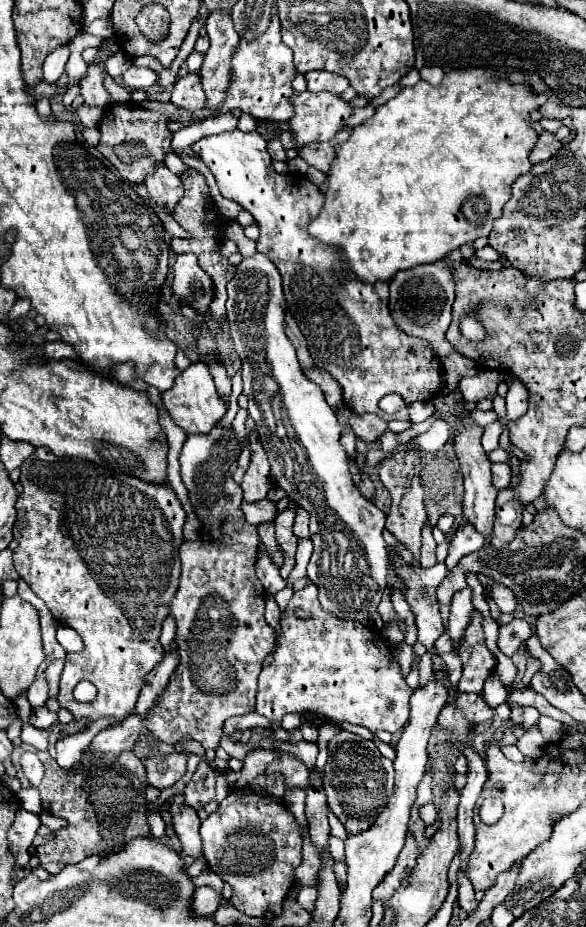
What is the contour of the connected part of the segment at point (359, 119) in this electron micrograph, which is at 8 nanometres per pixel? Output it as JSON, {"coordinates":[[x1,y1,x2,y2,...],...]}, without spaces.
{"coordinates":[[369,103,369,105,365,105,365,107,357,109,357,111,353,113,353,117,351,117,351,119,347,119,347,121,349,121,349,125,347,125,347,127,355,127,355,125,359,125,359,123,363,123,363,121,371,119,371,117,375,115,375,111,377,111,377,107,375,107,373,103]]}

